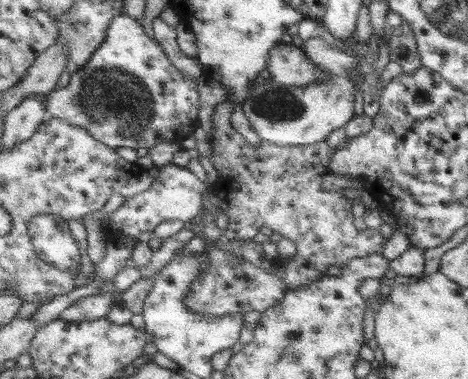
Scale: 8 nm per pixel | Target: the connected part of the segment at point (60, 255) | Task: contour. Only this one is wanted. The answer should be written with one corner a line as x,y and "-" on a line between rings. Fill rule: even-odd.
39,215
29,223
28,230
37,255
48,265
79,270
81,253
69,223
59,215

